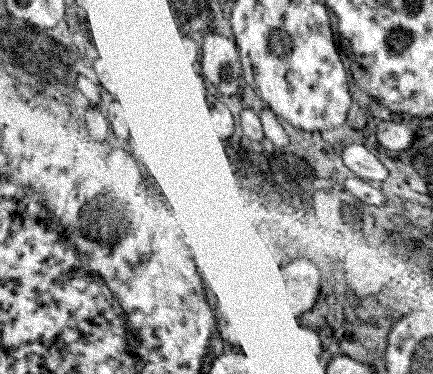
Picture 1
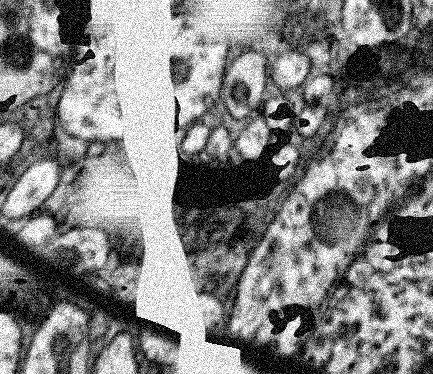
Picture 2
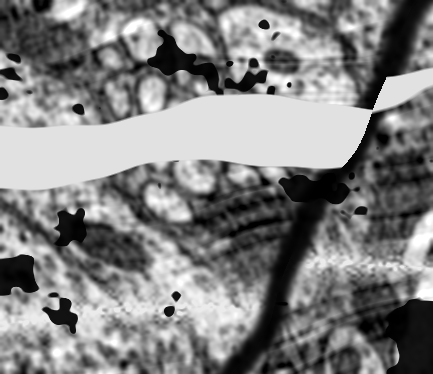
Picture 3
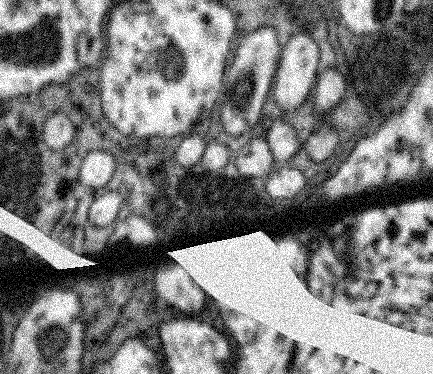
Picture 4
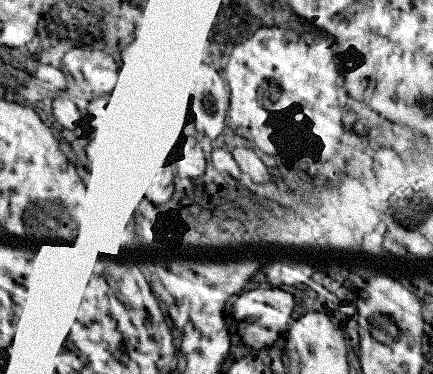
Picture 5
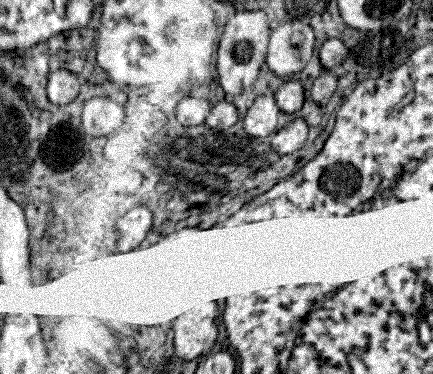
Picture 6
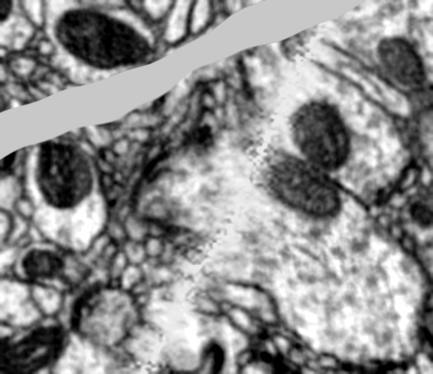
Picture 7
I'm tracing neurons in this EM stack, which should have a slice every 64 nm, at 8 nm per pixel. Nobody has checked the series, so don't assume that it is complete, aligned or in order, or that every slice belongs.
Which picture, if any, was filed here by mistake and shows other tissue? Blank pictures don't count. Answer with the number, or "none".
7

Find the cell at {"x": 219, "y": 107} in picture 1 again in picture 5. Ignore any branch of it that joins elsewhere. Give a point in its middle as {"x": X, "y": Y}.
{"x": 191, "y": 163}

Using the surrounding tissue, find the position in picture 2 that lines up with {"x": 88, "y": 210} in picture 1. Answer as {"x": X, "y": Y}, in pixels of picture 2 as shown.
{"x": 346, "y": 211}

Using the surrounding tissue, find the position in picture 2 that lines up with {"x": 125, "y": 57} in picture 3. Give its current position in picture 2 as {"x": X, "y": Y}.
{"x": 308, "y": 84}

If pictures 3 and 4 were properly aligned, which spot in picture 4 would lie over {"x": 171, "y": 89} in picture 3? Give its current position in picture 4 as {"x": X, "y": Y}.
{"x": 260, "y": 135}

